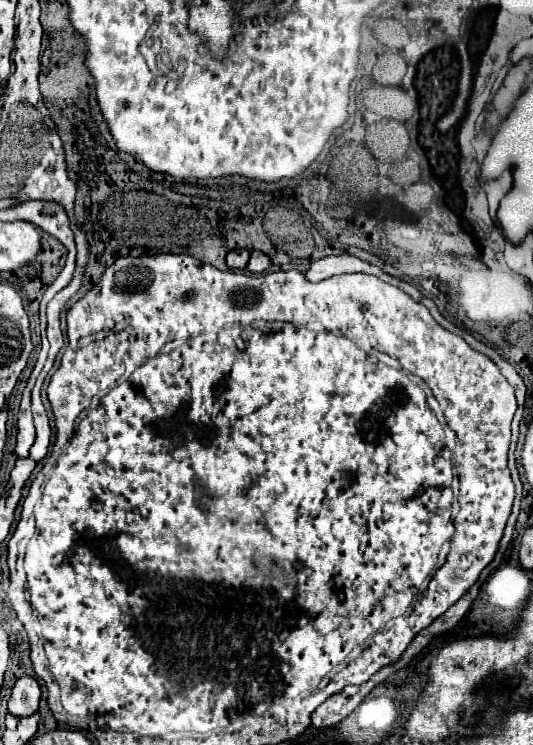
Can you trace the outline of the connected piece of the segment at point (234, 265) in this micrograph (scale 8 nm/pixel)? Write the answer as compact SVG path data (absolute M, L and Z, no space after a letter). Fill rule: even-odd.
M233 249L227 253L227 265L231 269L245 269L249 261L249 251L247 249Z

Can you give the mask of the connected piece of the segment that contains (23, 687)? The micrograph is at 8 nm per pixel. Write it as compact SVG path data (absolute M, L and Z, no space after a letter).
M23 675L17 679L11 697L9 697L9 713L17 717L27 717L39 709L41 699L41 685L35 677Z

